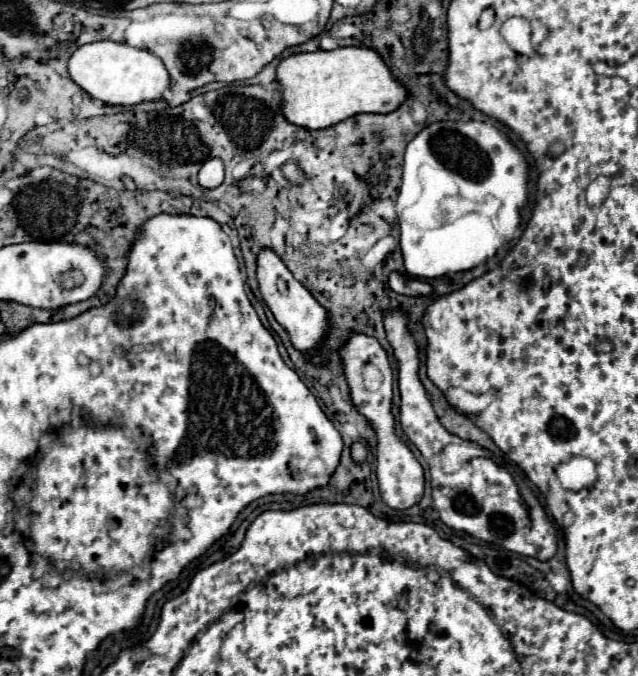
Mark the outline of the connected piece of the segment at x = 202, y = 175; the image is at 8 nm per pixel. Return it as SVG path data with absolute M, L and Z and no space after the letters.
M217 158L203 162L199 170L199 184L203 188L217 188L219 180L223 180L223 162Z

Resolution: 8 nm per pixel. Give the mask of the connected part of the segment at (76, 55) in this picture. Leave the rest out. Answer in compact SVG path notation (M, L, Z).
M91 42L79 46L67 62L71 80L83 88L91 98L105 104L131 106L145 100L161 100L163 92L171 86L171 78L163 62L149 50L139 50L119 42Z

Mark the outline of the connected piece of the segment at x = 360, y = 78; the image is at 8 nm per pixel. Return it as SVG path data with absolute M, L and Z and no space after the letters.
M335 48L335 50L315 50L315 52L299 52L283 58L277 66L277 82L281 86L281 112L285 120L295 126L307 130L329 128L341 120L347 120L355 114L363 112L393 112L407 98L407 88L401 86L393 74L389 72L385 60L369 48Z

